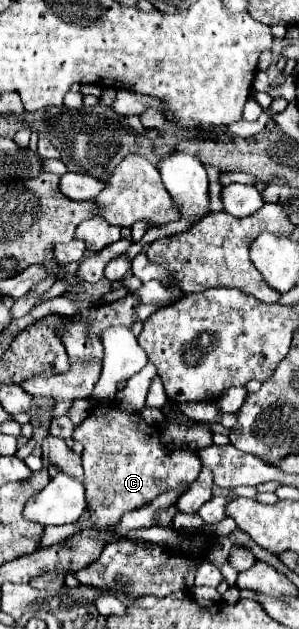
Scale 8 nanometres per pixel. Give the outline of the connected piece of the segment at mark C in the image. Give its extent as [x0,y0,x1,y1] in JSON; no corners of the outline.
[72,401,202,529]

